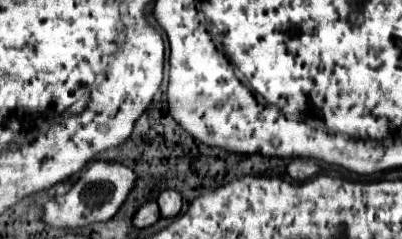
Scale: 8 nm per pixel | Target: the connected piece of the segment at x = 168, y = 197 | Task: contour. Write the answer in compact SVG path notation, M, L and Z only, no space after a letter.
M167 189L157 197L157 203L163 217L175 217L181 211L181 193L175 189Z

